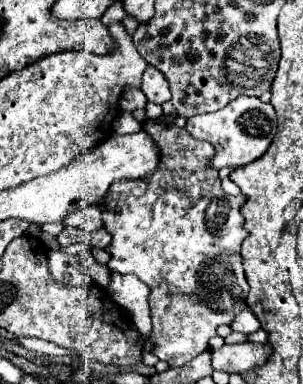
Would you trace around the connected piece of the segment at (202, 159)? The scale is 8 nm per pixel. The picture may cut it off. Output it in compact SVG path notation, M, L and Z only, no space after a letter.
M146 120L142 128L152 134L152 140L160 146L160 166L148 178L130 182L116 182L108 190L108 198L100 202L104 228L110 232L112 242L106 246L110 254L108 270L118 274L134 274L148 288L148 304L152 316L152 354L170 366L184 366L200 352L208 350L208 340L216 336L220 324L230 324L242 310L246 310L248 282L242 270L240 244L248 236L242 228L240 206L246 196L228 196L218 178L218 170L208 168L208 158L214 156L214 146L192 138L184 128L164 126L154 120Z

